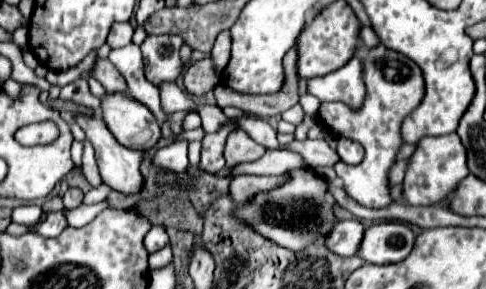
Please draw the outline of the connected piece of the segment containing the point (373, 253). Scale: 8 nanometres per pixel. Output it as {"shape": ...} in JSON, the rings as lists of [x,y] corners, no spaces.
{"shape":[[[379,222],[365,230],[359,256],[371,264],[395,264],[413,250],[415,234],[403,222]]]}

